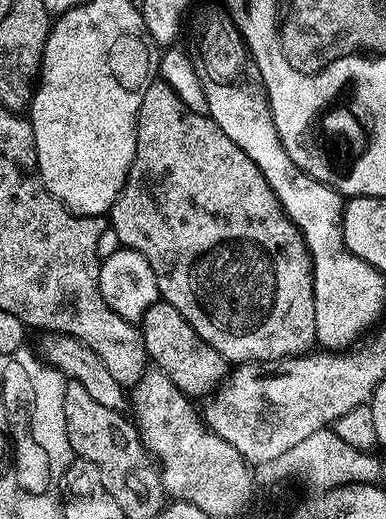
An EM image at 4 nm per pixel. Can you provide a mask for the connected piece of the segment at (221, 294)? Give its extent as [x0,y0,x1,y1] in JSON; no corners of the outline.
[109,79,316,363]

